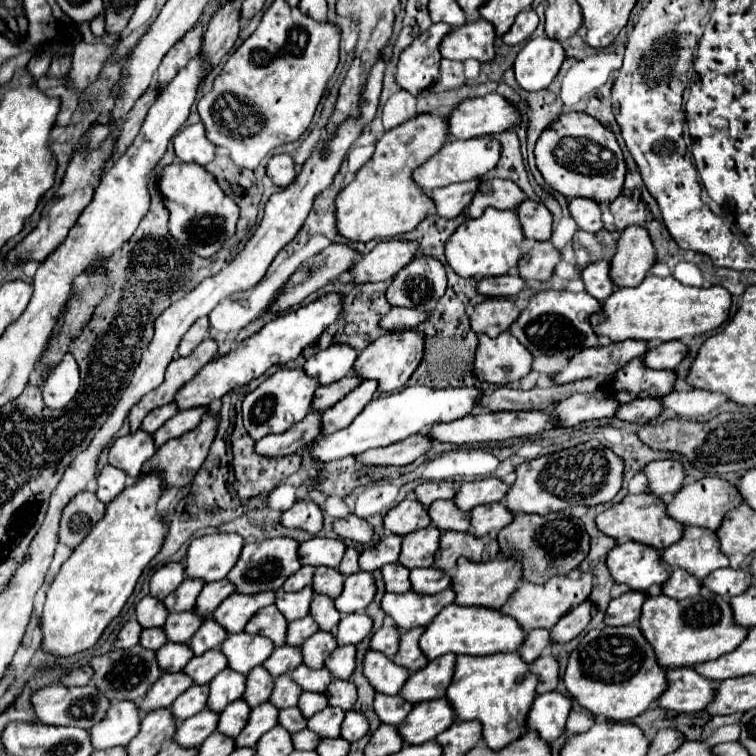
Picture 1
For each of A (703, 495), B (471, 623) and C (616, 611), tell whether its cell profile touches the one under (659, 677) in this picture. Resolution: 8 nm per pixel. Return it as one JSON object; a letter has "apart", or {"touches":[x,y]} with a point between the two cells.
{"A":"apart","B":"apart","C":{"touches":[621,625]}}

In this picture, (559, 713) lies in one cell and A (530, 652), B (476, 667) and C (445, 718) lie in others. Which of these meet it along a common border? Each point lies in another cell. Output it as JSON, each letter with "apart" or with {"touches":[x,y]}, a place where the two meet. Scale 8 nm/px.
{"A":"apart","B":{"touches":[528,711]},"C":"apart"}

